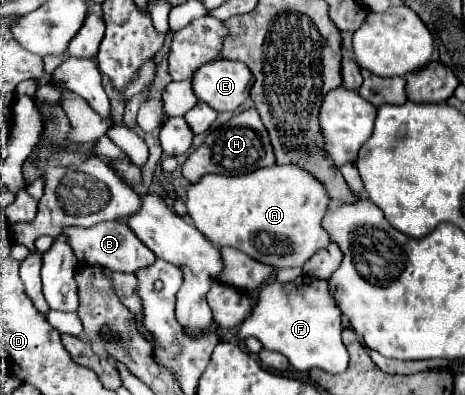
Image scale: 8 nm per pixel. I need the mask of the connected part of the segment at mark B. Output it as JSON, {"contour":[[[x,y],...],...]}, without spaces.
{"contour":[[[109,221],[109,223],[99,223],[93,227],[63,227],[61,235],[65,235],[67,243],[71,245],[77,261],[87,263],[87,265],[101,265],[101,267],[109,267],[111,271],[125,271],[125,273],[133,273],[137,271],[137,267],[149,267],[149,263],[155,261],[155,255],[149,247],[145,247],[137,235],[125,227],[125,223],[117,223],[117,221]]]}

